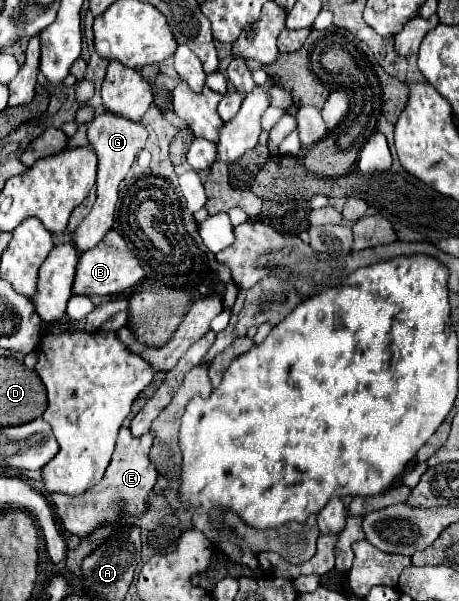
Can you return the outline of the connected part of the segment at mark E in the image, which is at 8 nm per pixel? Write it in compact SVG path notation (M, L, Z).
M121 429L117 435L117 445L113 459L105 471L105 477L101 479L99 485L93 489L77 495L77 497L65 497L65 495L51 495L57 515L63 523L63 527L77 535L77 537L89 537L93 535L101 525L105 523L115 523L125 515L141 517L149 505L149 493L157 481L157 471L155 465L149 461L149 449L153 445L153 435L145 433L141 437L131 437L129 429Z

